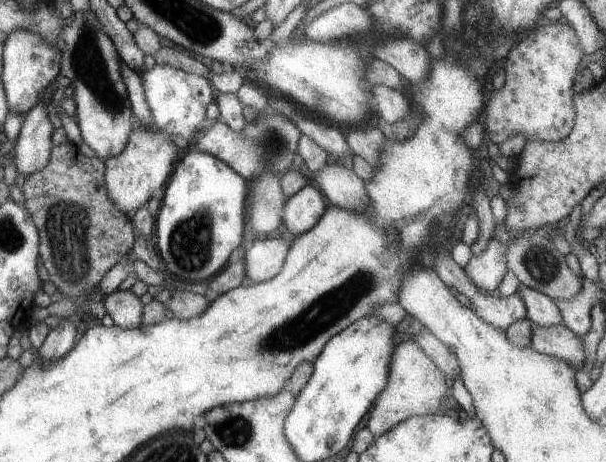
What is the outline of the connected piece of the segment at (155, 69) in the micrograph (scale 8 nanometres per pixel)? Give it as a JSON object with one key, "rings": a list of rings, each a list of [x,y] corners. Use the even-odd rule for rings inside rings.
{"rings":[[[156,64],[151,69],[144,69],[141,76],[145,98],[156,127],[168,135],[178,134],[192,139],[199,123],[206,118],[206,108],[214,99],[210,81],[169,64]]]}

